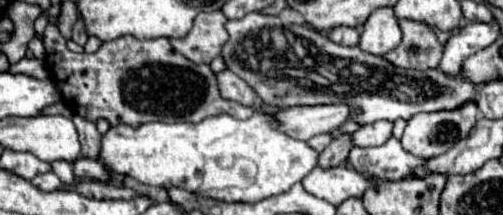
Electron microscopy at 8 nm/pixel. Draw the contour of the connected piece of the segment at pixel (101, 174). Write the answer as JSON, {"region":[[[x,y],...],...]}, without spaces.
{"region":[[[77,158],[73,162],[73,172],[77,178],[89,178],[89,180],[103,180],[107,182],[109,180],[109,174],[105,172],[103,164],[97,162],[97,160],[87,160],[87,158]]]}

